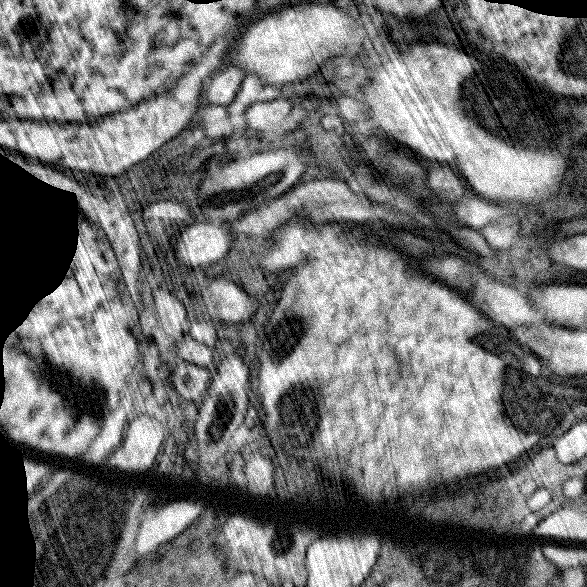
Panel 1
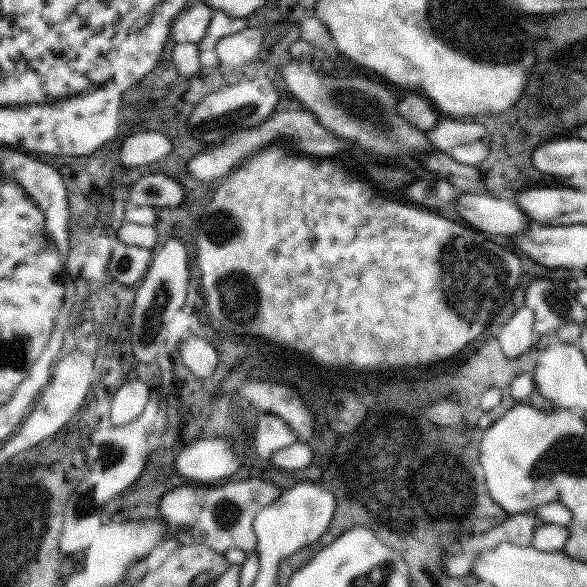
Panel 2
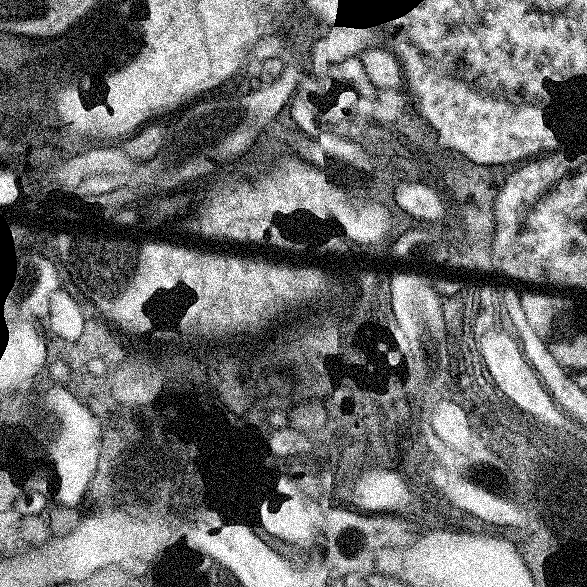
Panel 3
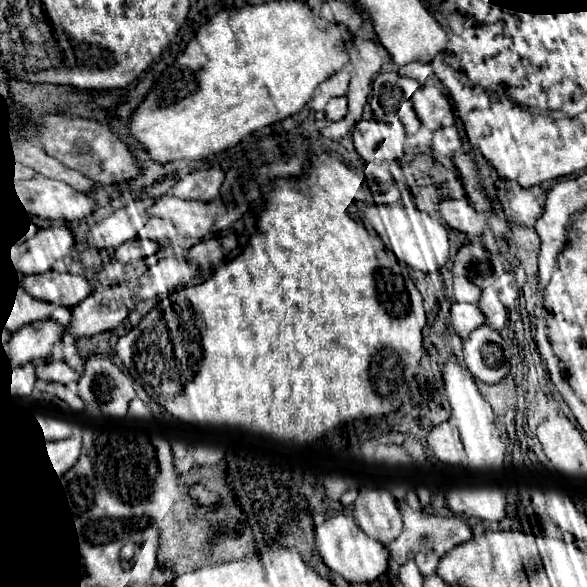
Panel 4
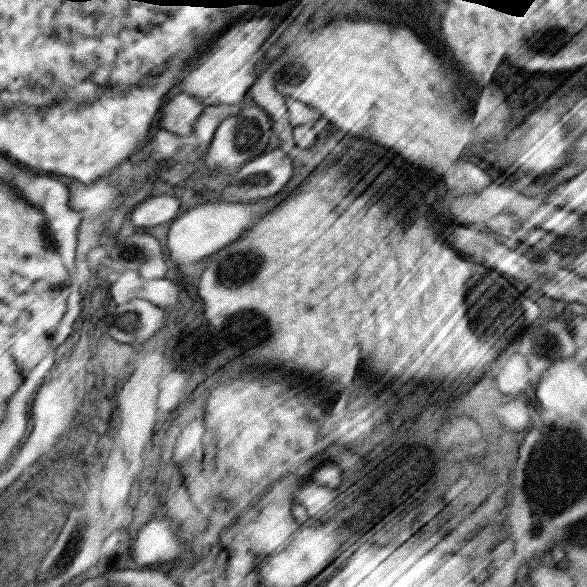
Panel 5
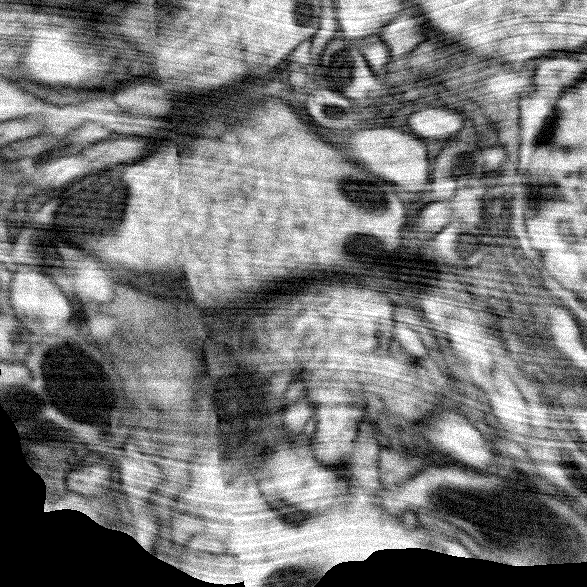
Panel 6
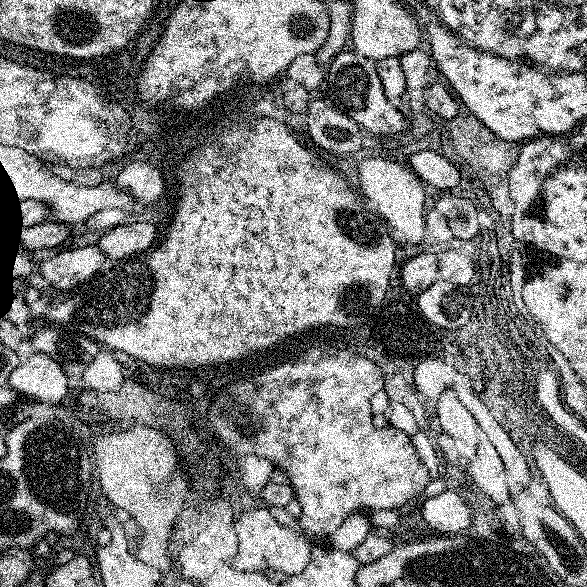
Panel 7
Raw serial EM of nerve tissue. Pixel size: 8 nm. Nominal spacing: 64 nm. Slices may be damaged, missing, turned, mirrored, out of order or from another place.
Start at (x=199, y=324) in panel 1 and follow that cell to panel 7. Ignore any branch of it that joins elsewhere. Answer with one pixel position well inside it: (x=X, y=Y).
(x=436, y=226)

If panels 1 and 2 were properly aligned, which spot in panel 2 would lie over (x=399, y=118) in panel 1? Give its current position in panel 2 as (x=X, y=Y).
(x=366, y=39)

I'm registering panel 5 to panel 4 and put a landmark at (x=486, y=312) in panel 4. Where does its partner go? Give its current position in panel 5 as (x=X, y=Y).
(x=131, y=287)

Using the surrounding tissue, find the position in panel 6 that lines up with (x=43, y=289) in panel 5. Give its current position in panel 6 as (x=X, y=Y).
(x=545, y=194)

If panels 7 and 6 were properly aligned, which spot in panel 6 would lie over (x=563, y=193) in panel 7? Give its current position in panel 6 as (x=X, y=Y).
(x=575, y=113)

